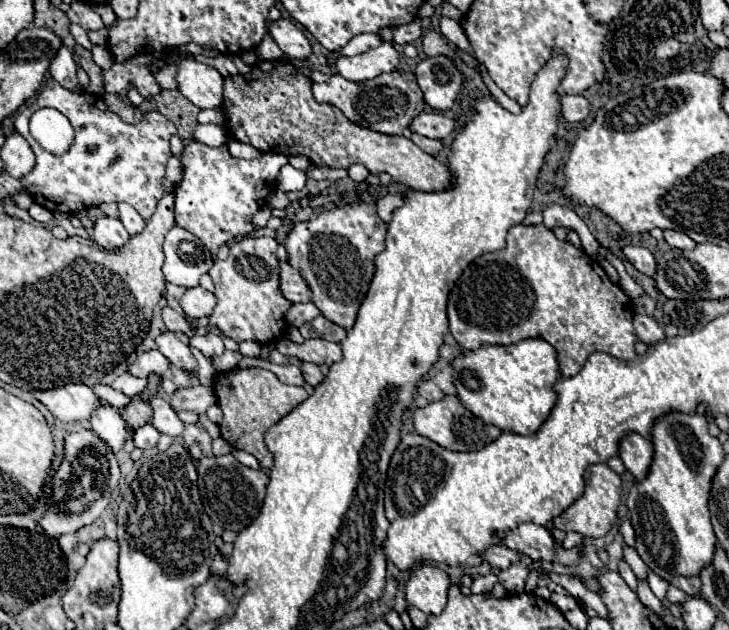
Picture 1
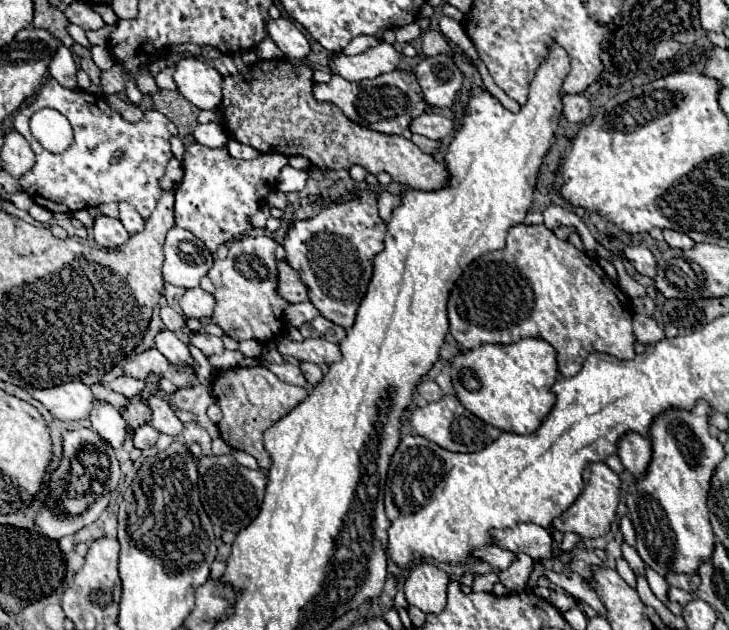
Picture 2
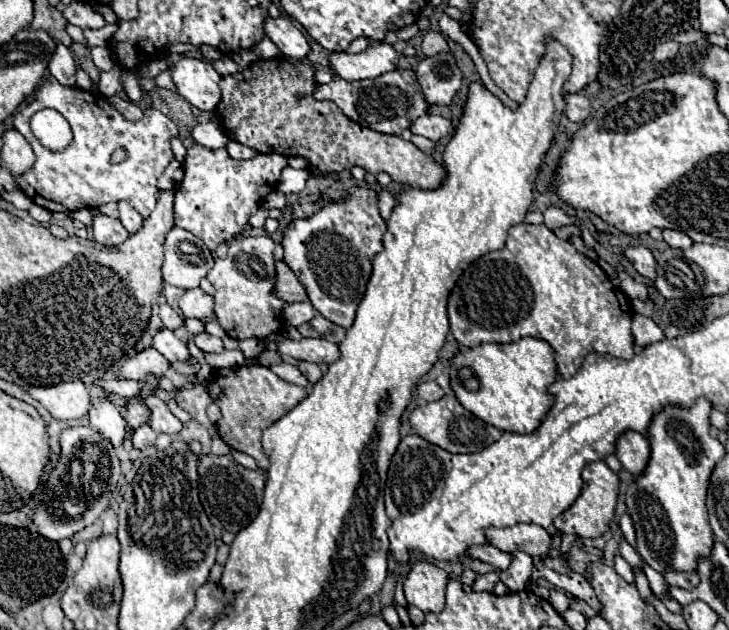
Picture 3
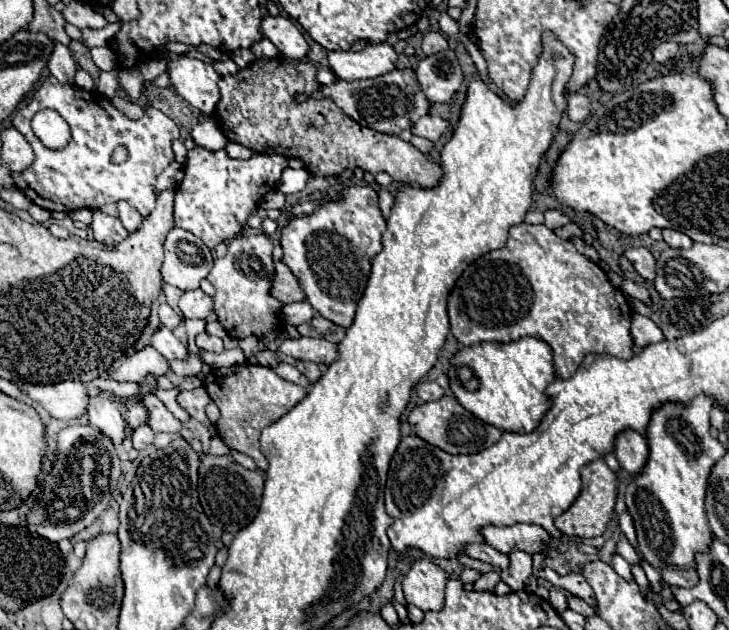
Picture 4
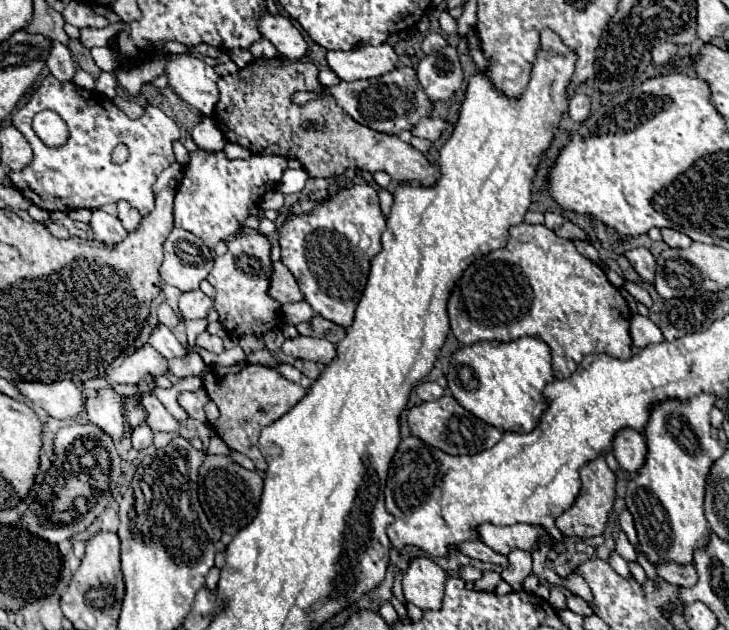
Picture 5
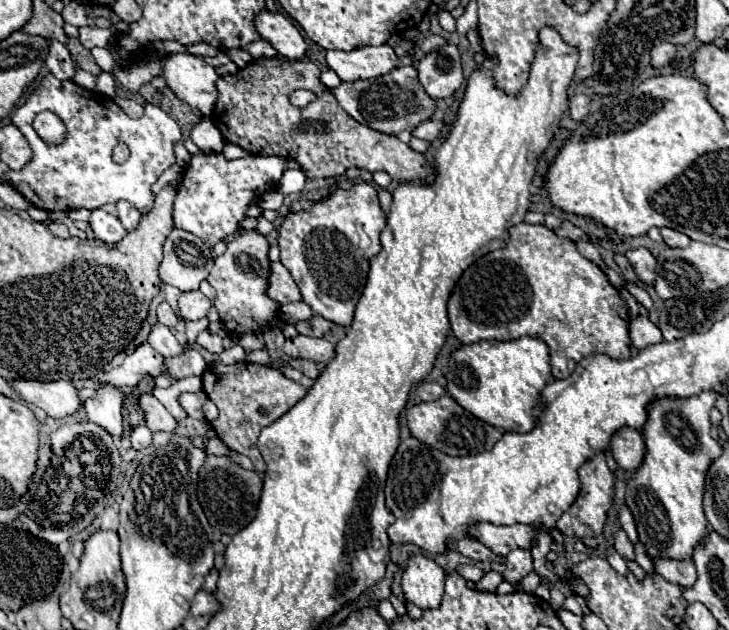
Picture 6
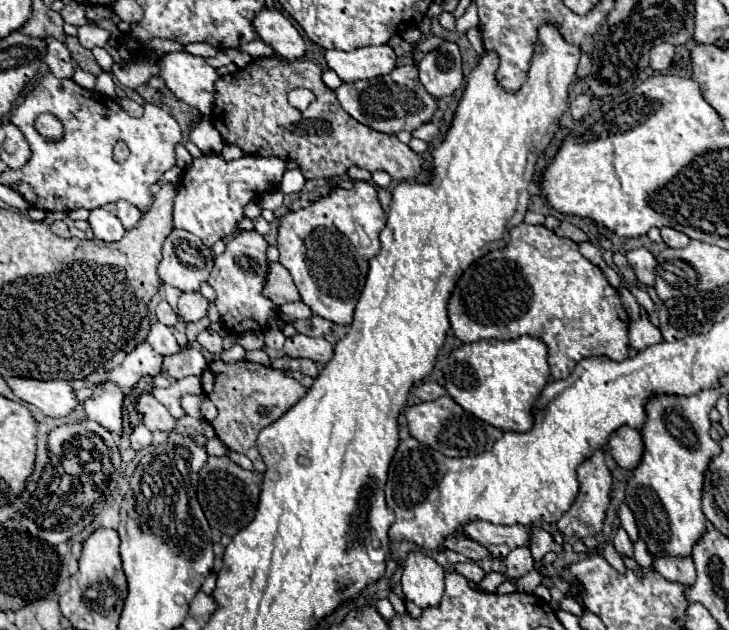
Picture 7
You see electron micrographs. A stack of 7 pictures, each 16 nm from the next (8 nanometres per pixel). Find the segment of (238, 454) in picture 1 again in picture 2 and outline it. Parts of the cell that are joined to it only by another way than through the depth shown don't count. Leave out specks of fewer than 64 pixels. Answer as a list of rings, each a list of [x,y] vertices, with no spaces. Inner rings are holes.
[[[233,449],[231,453],[239,464],[254,470],[259,469],[256,459],[249,454],[236,449]]]

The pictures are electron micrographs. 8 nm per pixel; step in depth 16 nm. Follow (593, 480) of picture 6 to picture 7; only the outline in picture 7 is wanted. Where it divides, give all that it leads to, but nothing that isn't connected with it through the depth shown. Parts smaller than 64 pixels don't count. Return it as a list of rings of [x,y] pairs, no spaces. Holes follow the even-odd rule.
[[[598,448],[592,452],[590,458],[586,458],[580,466],[578,466],[578,482],[580,482],[580,492],[572,504],[572,508],[568,512],[562,514],[562,518],[556,522],[558,530],[564,536],[578,536],[578,538],[586,538],[586,536],[594,536],[602,530],[602,520],[604,520],[604,512],[610,504],[610,486],[612,486],[612,474],[604,464],[604,450]]]

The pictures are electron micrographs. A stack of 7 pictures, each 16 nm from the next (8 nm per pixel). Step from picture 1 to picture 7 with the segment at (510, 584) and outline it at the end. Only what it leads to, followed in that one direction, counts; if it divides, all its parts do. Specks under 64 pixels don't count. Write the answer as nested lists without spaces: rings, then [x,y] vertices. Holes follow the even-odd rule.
[[[514,548],[506,556],[506,576],[508,578],[520,578],[528,574],[534,568],[534,558],[528,548]]]

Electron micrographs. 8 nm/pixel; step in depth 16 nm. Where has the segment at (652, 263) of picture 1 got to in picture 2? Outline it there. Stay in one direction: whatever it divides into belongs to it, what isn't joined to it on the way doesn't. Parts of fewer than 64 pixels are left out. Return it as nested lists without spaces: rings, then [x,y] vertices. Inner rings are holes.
[[[628,246],[624,250],[624,256],[632,262],[632,266],[640,274],[644,274],[648,278],[656,276],[656,260],[654,260],[654,256],[652,256],[652,252],[648,248],[644,248],[644,246]]]

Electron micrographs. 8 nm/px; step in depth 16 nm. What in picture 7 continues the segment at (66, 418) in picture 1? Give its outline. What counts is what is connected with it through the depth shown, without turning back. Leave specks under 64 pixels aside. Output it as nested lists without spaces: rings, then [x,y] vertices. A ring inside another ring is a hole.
[[[10,376],[4,380],[10,390],[24,402],[38,406],[46,416],[64,418],[76,408],[74,390],[68,386],[66,380],[34,380],[34,378],[20,378]]]

